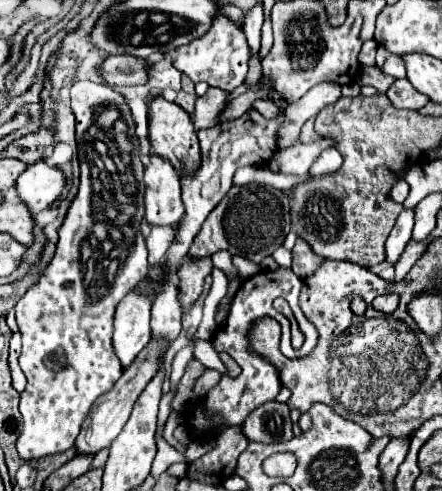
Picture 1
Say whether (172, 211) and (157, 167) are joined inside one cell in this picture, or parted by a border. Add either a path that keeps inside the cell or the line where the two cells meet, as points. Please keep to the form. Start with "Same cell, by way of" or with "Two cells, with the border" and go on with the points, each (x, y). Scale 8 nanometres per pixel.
Same cell, by way of (168, 215), (164, 184)

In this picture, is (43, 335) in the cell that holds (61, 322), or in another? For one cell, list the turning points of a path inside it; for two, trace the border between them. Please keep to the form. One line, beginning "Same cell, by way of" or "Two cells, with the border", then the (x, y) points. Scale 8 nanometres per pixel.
Same cell, by way of (44, 335)

